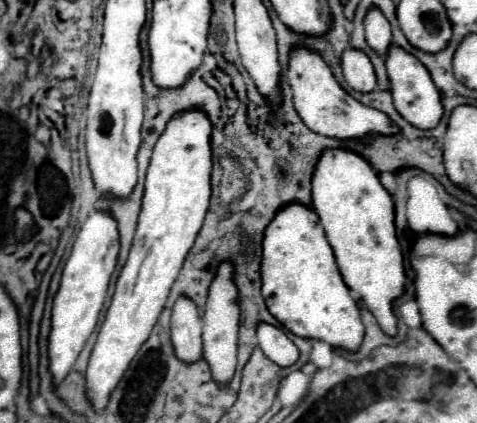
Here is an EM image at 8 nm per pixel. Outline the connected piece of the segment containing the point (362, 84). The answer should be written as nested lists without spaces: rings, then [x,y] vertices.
[[[347,49],[343,53],[341,59],[341,67],[343,67],[343,75],[345,81],[361,93],[369,93],[377,89],[377,79],[375,79],[375,71],[373,65],[369,61],[369,57],[363,51],[357,49]]]

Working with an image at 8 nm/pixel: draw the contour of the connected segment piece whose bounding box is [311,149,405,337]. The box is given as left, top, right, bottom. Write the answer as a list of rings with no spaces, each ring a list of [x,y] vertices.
[[[327,149],[313,173],[311,199],[327,241],[333,247],[345,285],[365,301],[381,329],[389,337],[395,337],[397,319],[393,315],[393,301],[405,293],[405,267],[395,233],[393,197],[385,191],[377,171],[363,157],[345,149]]]

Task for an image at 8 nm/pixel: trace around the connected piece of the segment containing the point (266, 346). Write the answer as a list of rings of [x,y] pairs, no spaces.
[[[261,323],[257,327],[257,343],[263,353],[279,367],[291,367],[299,359],[299,349],[287,337],[287,333],[269,323]]]

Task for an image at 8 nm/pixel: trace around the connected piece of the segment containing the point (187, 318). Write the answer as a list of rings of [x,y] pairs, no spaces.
[[[179,297],[173,307],[171,343],[179,361],[191,363],[201,359],[201,315],[187,297]]]

